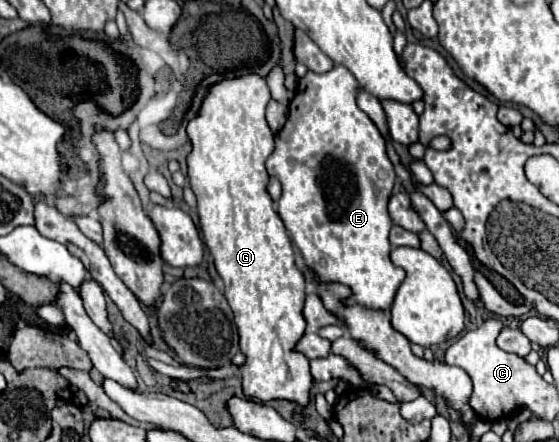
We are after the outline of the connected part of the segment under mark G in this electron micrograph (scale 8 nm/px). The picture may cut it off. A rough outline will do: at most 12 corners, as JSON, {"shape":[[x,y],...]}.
{"shape":[[258,75],[188,123],[242,393],[306,409],[304,275],[266,193]]}

